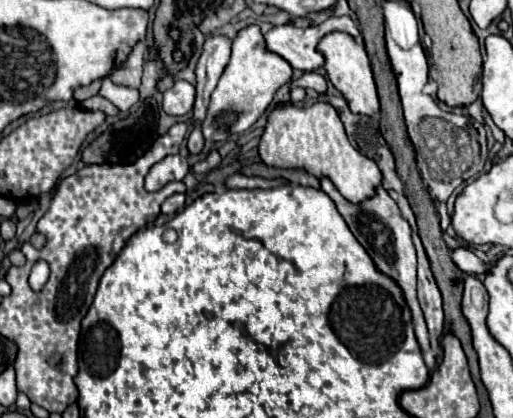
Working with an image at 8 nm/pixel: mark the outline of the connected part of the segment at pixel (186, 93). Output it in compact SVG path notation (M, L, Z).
M174 82L174 86L164 92L164 106L170 116L188 114L194 106L194 86L188 82Z

